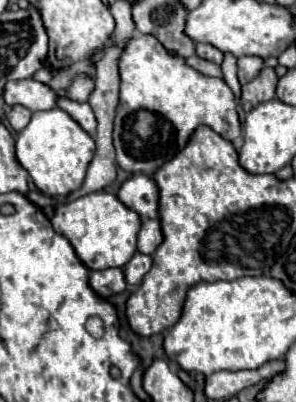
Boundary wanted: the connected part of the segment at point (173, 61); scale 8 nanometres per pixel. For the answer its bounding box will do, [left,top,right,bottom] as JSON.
[114,35,240,175]

